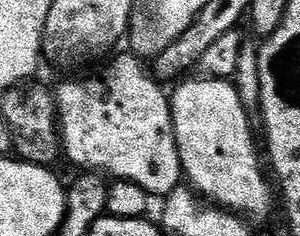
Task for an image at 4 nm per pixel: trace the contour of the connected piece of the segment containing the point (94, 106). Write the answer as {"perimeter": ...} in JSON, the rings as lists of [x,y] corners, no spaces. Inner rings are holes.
{"perimeter":[[[132,51],[124,52],[125,53],[118,52],[116,54],[118,57],[115,58],[102,73],[97,73],[94,77],[85,77],[82,81],[65,81],[61,86],[56,86],[57,120],[59,122],[63,157],[64,160],[69,160],[71,164],[78,165],[81,171],[96,171],[98,174],[104,175],[109,179],[130,181],[139,187],[143,187],[143,191],[152,195],[154,198],[164,199],[168,197],[171,191],[178,189],[183,181],[181,156],[177,150],[177,140],[175,139],[175,131],[173,130],[173,106],[171,104],[171,97],[168,92],[164,93],[164,91],[161,90],[164,89],[162,82],[158,81],[156,76],[150,72],[146,62],[142,60],[142,58],[138,57],[137,54]]]}

